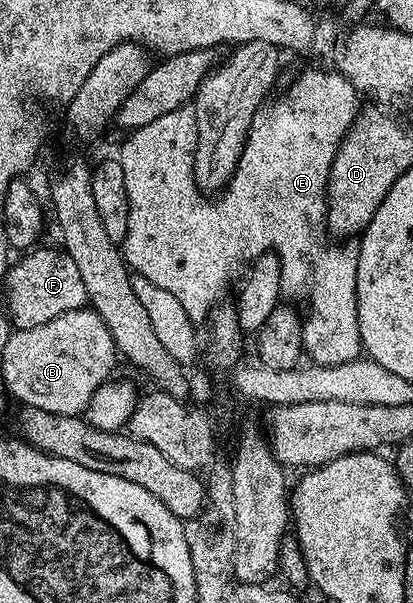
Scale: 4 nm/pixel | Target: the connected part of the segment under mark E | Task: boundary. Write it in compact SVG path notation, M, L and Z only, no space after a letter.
M305 70L275 102L264 103L257 110L253 126L255 165L251 162L251 153L244 151L235 174L214 199L205 195L195 182L193 159L197 127L194 108L169 111L145 127L130 130L124 136L127 138L117 154L125 177L129 213L127 230L121 242L123 260L138 276L171 292L181 307L185 307L185 315L189 315L191 321L203 323L215 302L226 294L223 292L231 276L261 254L272 252L279 259L282 288L286 292L288 289L295 297L307 297L307 313L305 309L303 317L303 348L306 356L311 356L310 360L317 365L343 364L358 358L361 346L355 296L359 246L355 243L330 245L325 232L329 171L344 135L361 112L357 98L354 86L339 72Z

